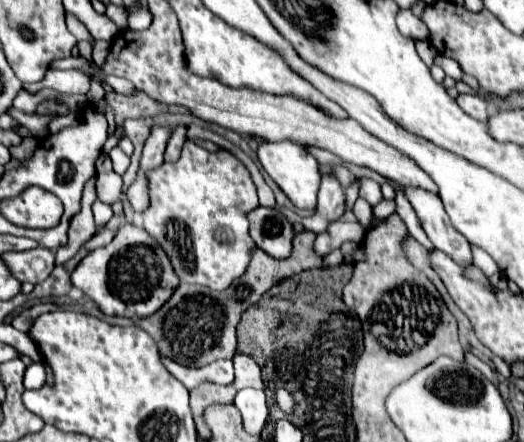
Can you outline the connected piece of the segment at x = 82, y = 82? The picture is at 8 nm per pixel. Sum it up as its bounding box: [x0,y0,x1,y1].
[25,71,89,95]

